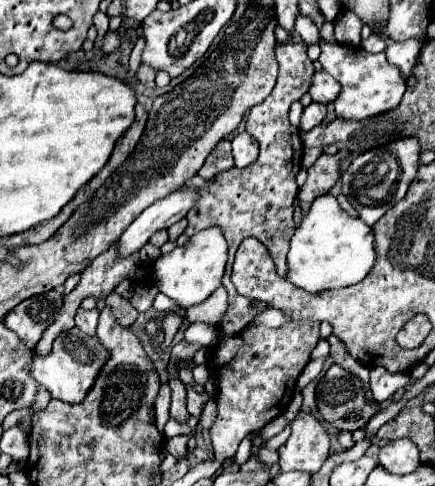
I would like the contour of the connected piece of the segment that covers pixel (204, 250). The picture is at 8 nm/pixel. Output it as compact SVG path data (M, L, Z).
M217 227L195 233L187 245L175 247L153 263L153 279L161 293L173 299L179 307L191 307L205 301L219 285L227 263L227 241Z

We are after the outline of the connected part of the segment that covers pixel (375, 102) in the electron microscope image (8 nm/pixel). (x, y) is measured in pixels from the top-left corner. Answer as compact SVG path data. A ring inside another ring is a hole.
M321 41L321 57L319 63L323 71L333 75L341 85L341 95L335 101L335 111L341 119L367 119L379 115L381 111L389 111L401 103L401 97L407 89L405 77L399 67L393 67L383 53L367 53L361 47L345 47L341 43Z

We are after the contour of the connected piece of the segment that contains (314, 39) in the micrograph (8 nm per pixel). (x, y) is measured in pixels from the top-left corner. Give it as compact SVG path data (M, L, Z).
M297 15L297 23L295 23L295 31L301 35L301 39L307 43L307 45L313 45L313 43L319 43L319 29L317 25L309 19L305 21L305 15Z

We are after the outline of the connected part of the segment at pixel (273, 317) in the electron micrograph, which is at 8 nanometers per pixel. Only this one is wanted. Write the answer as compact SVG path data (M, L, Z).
M269 308L256 316L256 318L249 324L249 326L253 324L263 324L267 327L273 328L279 327L287 321L289 321L289 317L283 312L279 311L278 309Z

